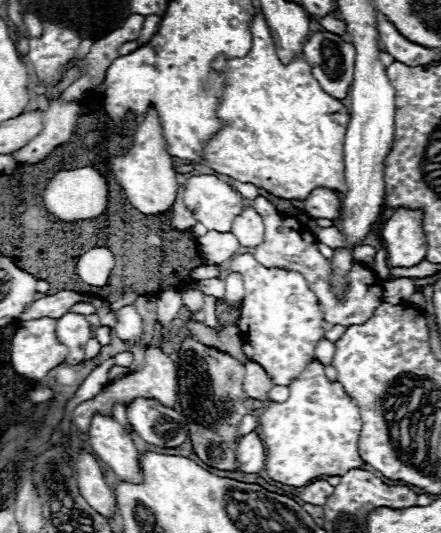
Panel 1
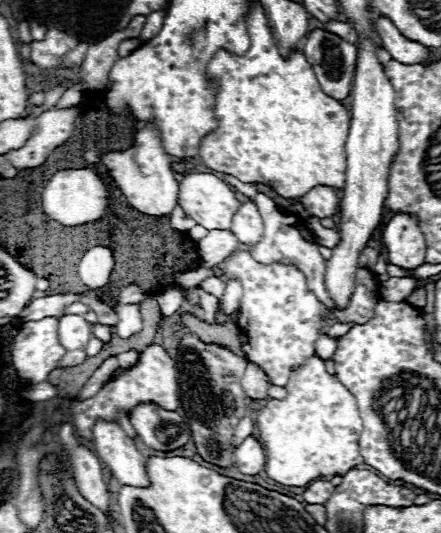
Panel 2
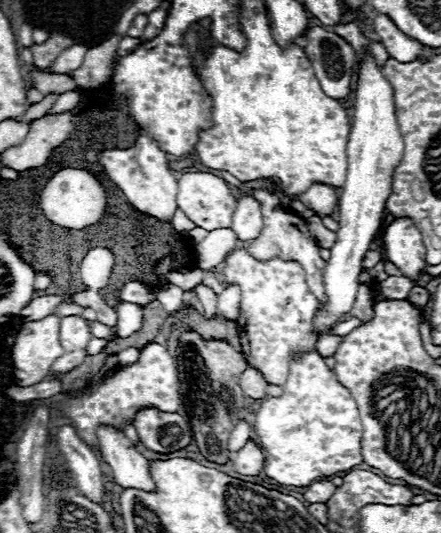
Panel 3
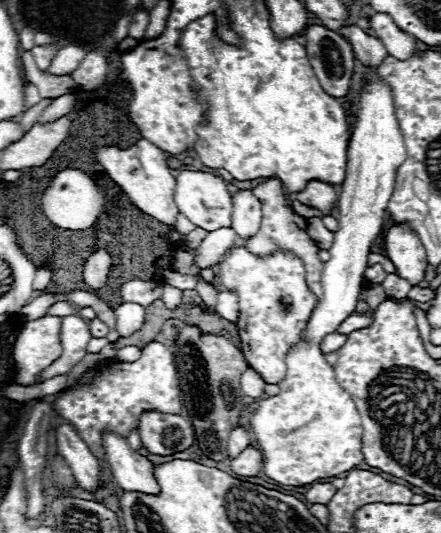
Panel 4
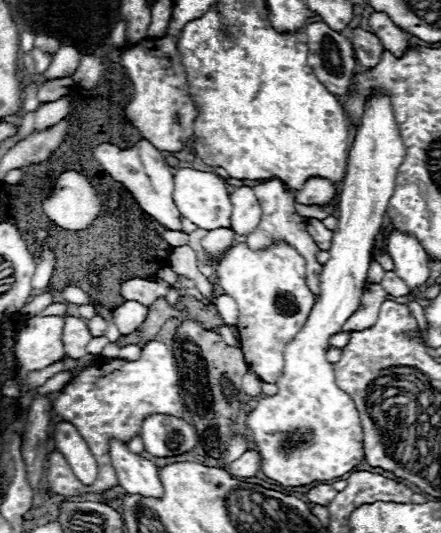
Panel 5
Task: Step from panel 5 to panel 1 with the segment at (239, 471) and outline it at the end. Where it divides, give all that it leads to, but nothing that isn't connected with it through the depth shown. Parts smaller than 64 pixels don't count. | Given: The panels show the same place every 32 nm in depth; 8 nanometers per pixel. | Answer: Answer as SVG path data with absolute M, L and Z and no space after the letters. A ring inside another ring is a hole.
M256 432L246 434L238 448L236 448L236 460L238 460L238 470L246 472L246 474L258 474L260 470L264 470L264 446L258 438Z

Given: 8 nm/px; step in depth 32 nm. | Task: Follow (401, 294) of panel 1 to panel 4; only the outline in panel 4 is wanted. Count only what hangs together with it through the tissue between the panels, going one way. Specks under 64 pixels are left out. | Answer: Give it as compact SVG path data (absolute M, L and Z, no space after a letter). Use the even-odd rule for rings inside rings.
M388 274L382 282L382 288L390 298L406 298L412 286L404 278L400 278L396 274Z

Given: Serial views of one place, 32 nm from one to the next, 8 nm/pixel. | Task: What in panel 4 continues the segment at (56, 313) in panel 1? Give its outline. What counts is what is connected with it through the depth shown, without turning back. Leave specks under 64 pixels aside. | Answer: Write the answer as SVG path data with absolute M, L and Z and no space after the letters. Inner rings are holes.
M42 294L42 296L36 296L32 302L28 302L20 314L24 314L28 320L34 320L34 318L40 318L46 314L46 308L50 308L52 304L56 302L54 294Z

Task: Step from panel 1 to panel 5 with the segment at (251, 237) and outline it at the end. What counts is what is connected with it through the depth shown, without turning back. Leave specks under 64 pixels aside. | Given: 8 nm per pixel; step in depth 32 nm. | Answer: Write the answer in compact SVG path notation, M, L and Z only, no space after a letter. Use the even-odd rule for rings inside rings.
M240 186L230 192L232 200L232 230L238 234L248 234L260 222L260 204L254 196L254 188Z

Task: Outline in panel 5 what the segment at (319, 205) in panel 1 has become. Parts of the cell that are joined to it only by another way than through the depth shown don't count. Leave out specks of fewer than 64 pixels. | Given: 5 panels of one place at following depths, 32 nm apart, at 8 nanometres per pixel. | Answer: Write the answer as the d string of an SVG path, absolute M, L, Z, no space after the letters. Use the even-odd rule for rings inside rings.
M312 176L304 182L304 186L296 192L296 200L300 204L306 204L306 206L312 206L312 204L326 204L334 198L336 194L336 188L334 188L334 182L330 180L324 180L320 176Z

